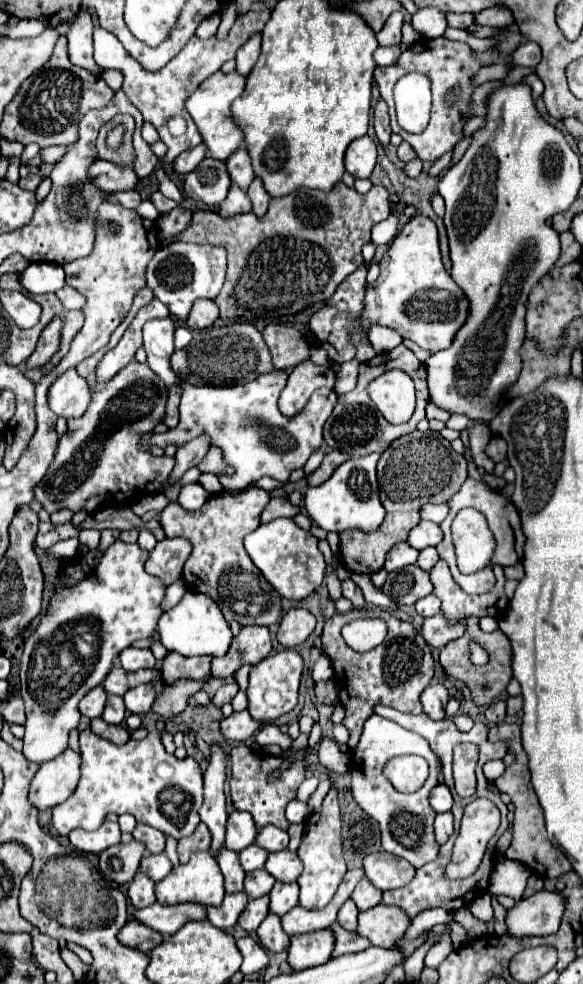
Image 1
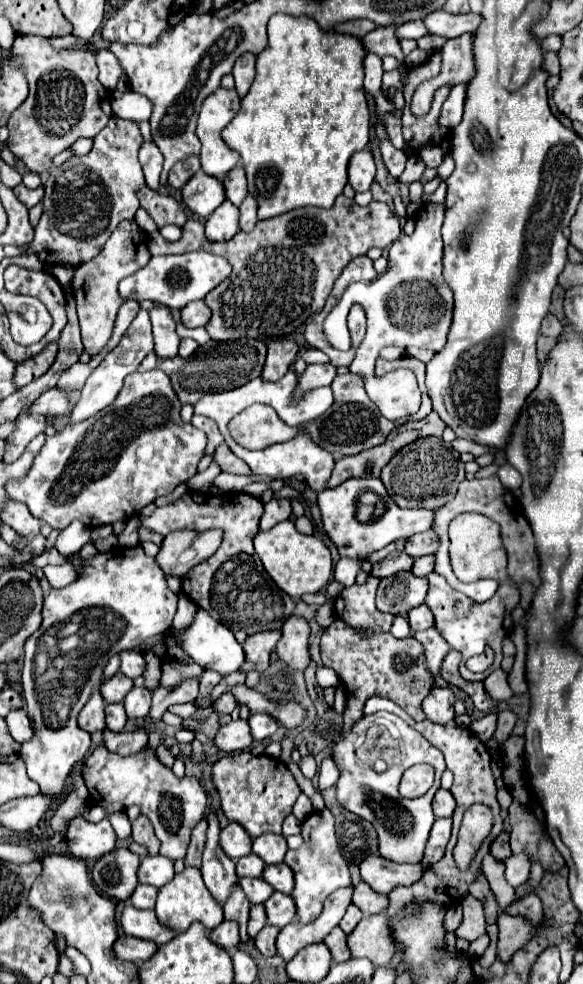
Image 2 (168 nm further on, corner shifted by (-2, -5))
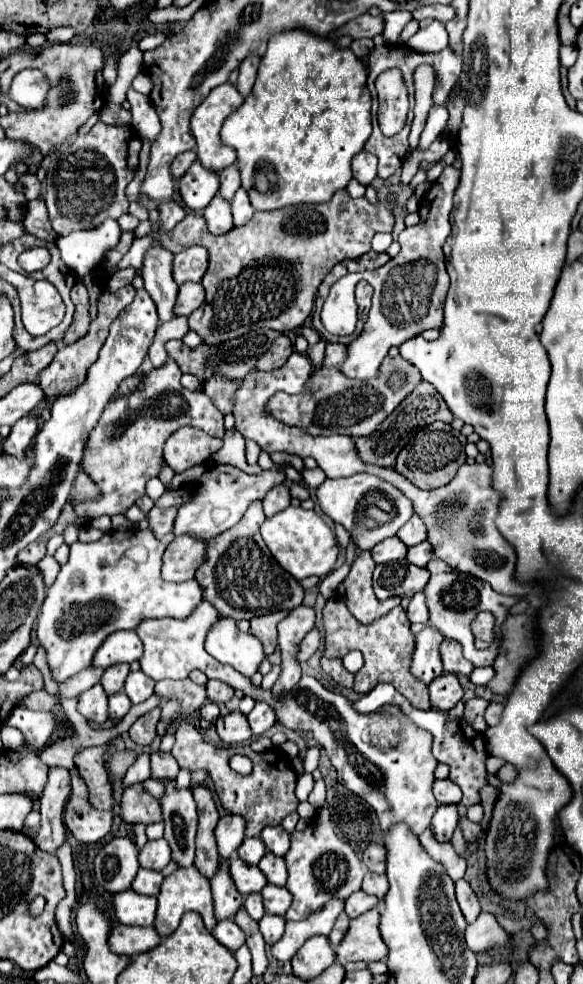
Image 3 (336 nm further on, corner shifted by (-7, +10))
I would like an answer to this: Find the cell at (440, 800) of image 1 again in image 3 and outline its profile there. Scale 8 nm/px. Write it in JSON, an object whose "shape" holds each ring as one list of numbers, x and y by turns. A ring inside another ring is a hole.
{"shape":[[444,779,444,781,434,781,434,797,436,797,436,801,440,803,440,805,448,805,448,803,452,803,452,805,458,805,458,801,460,801,460,797,462,797,462,793,460,793,460,787,456,785,456,783,452,783,450,779]]}

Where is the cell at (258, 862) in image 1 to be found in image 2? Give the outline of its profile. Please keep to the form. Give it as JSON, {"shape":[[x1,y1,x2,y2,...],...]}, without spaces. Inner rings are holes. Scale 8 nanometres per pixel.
{"shape":[[247,854,241,860,237,860,237,876,239,878,243,878,243,876,257,878,263,874,263,868,265,868,265,862,259,860,259,856,255,856,255,854]]}

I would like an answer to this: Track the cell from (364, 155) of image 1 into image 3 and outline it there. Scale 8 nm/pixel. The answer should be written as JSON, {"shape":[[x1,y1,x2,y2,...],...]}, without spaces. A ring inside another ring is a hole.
{"shape":[[360,151,352,159,352,173,354,173,354,179,358,183,362,183,364,187,370,185,374,181,374,177,376,177,376,157,372,157,366,151]]}

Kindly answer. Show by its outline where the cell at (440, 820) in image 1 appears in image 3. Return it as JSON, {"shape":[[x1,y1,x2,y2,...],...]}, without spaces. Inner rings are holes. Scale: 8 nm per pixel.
{"shape":[[440,805,432,817,432,831,438,841,450,841,458,823,456,805]]}

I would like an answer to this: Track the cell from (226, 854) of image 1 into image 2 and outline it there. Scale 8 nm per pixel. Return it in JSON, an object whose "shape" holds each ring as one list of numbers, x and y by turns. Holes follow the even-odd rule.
{"shape":[[239,882,231,888,231,896,227,898,223,910,225,910,225,918,227,920,235,920,239,922,239,928,241,928,241,940,245,942,249,936,247,936,247,918,249,918,249,900,245,898,245,892,239,888]]}

